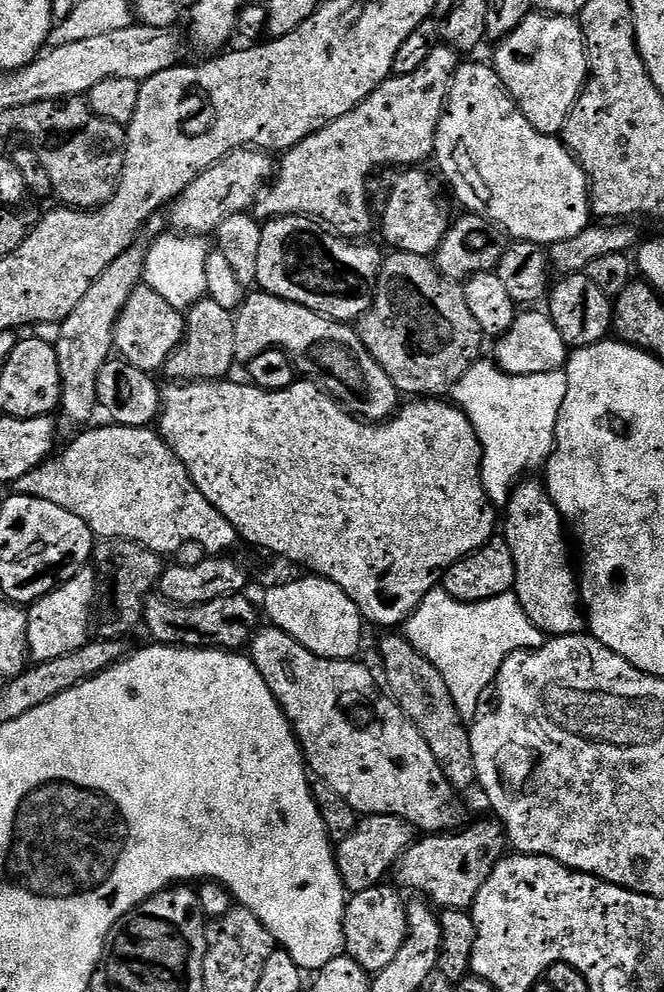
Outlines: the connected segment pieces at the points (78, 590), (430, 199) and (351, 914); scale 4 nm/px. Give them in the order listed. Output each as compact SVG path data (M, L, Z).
M91 567L84 568L70 582L61 584L50 594L36 600L27 609L28 655L39 662L50 658L62 658L70 650L78 650L90 639L88 627L94 624L94 605L98 600L98 576Z
M404 166L399 170L385 171L375 181L374 196L378 201L378 232L380 228L389 249L432 258L446 238L450 215L447 206L440 201L441 181L424 170L420 166Z
M377 886L353 892L344 905L343 951L369 974L381 972L390 966L390 961L396 957L398 950L402 950L402 942L406 942L408 933L405 901L400 901L401 893L395 887L388 887Z

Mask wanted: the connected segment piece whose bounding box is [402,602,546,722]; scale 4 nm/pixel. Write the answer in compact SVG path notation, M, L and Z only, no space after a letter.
M425 602L420 604L415 612L408 617L403 625L403 635L408 637L408 641L434 666L438 666L438 674L442 674L442 679L446 681L446 686L450 690L450 698L454 698L454 706L458 706L458 714L465 722L475 721L481 711L480 699L484 696L484 691L493 687L498 670L506 658L515 652L527 652L534 648L541 648L546 639L543 632L534 626L534 622L522 610L522 606L515 602L489 602L486 604L457 604L455 602L443 602L444 604L432 604Z

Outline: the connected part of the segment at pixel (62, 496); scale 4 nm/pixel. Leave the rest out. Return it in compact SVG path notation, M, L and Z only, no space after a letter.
M111 422L105 425L105 428L89 427L84 430L89 432L82 433L64 453L61 451L55 458L45 460L34 470L30 470L30 474L22 474L22 478L15 482L15 491L22 496L54 502L54 506L62 506L62 510L78 514L78 518L82 518L82 522L90 526L92 535L96 538L138 542L150 551L161 554L174 554L188 542L198 542L208 556L231 553L231 548L238 544L234 526L230 526L230 522L222 518L213 504L202 498L202 490L194 486L186 466L182 466L178 454L170 450L159 431L151 427L131 428Z

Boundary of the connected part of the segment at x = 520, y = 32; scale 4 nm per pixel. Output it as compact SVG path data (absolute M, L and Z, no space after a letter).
M530 14L511 32L505 40L495 45L496 60L494 67L502 78L512 101L526 114L526 122L547 136L563 133L564 124L572 107L578 102L584 84L588 81L588 49L584 47L584 32L580 29L579 19L571 16L550 16Z

